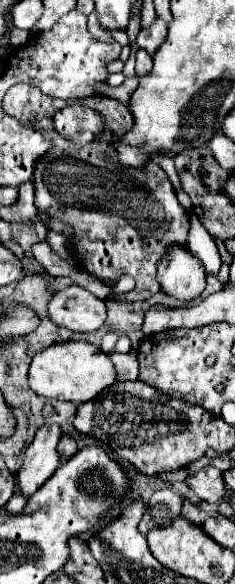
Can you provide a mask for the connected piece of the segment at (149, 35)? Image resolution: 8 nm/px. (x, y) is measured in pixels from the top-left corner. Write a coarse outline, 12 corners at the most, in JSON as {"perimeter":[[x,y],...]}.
{"perimeter":[[159,17],[141,27],[137,45],[147,53],[163,43],[167,23]]}

